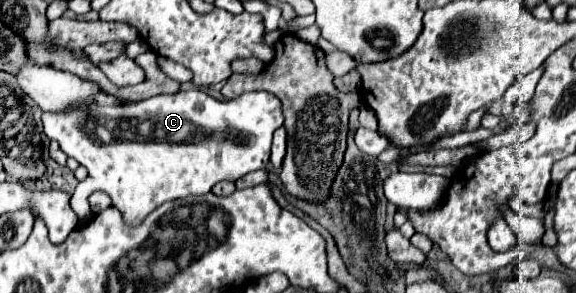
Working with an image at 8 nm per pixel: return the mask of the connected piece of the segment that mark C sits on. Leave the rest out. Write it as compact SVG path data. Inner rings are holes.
M187 90L187 92L177 92L177 94L171 94L171 96L153 96L149 100L141 100L141 102L133 102L133 104L123 104L123 106L113 106L113 108L101 108L101 106L83 106L83 108L95 108L95 110L81 110L77 112L75 106L73 110L67 108L65 112L43 112L41 116L41 122L43 122L43 132L49 140L57 140L59 142L59 148L69 156L69 158L75 158L81 166L87 168L87 178L83 182L77 184L73 196L71 196L71 208L73 212L79 216L79 219L83 219L89 216L92 212L90 204L88 203L89 194L101 190L101 192L107 192L113 200L113 206L117 210L121 210L121 214L125 216L127 222L131 224L139 224L139 220L143 220L149 212L153 212L155 208L159 208L161 204L169 202L169 200L177 200L177 198L185 198L185 196L203 196L207 192L211 192L211 188L217 184L217 182L223 182L223 180L229 180L229 182L237 182L239 178L243 178L245 174L249 172L255 172L255 170L261 170L261 168L267 168L269 166L269 150L271 150L271 138L273 138L273 132L283 124L283 114L281 114L281 100L277 96L273 96L271 92L247 92L243 96L237 96L233 100L215 100L213 96L201 92L201 90ZM89 118L95 118L93 124L87 128L87 120ZM103 132L109 134L109 142L101 142L99 136L103 136Z

